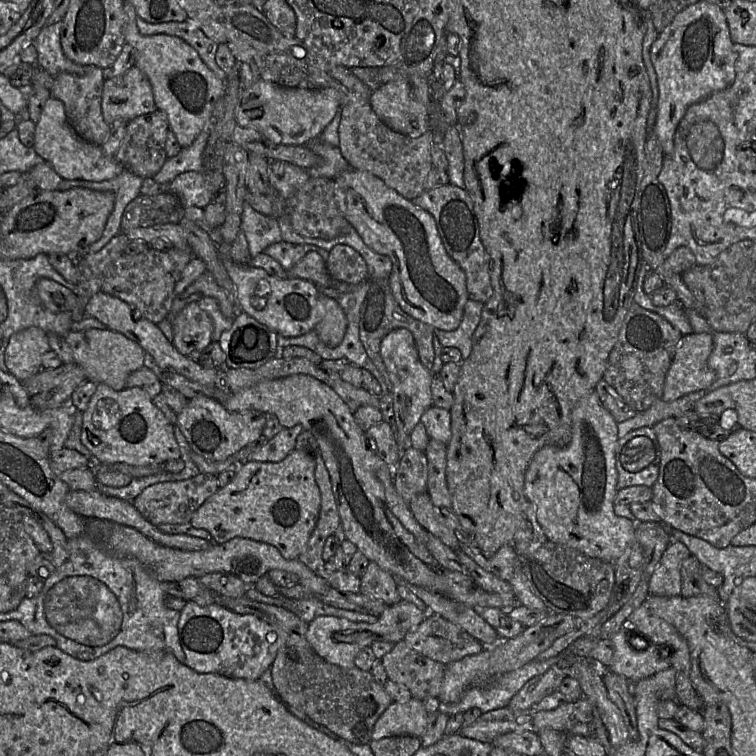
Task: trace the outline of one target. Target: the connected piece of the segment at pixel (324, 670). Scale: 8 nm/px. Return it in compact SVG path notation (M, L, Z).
M215 592L213 603L237 614L254 615L275 629L278 651L271 665L271 674L284 703L355 745L370 744L376 721L393 702L370 671L357 667L343 668L320 657L306 639L308 623L282 607L256 602L246 595L231 598Z

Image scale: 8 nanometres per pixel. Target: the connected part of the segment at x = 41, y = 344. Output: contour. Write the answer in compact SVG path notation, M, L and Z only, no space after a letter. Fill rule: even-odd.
M29 327L11 335L4 354L7 371L18 380L25 381L42 365L43 355L50 350L46 332Z

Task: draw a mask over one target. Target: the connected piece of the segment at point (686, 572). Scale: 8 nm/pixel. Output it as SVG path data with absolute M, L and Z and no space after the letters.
M694 555L688 556L681 563L681 593L683 597L707 596L719 601L717 588L706 583L700 574L701 563Z

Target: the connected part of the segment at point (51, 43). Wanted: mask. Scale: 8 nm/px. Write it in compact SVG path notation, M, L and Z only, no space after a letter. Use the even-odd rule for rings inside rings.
M62 21L51 25L45 25L39 35L33 41L38 52L37 65L48 72L51 76L67 72L77 75L84 75L95 65L79 65L69 60L61 46Z

